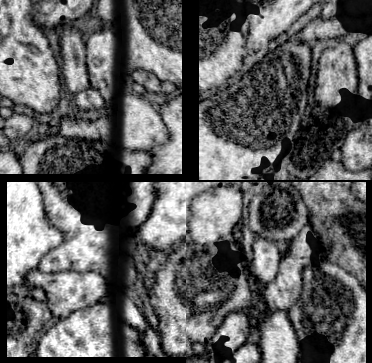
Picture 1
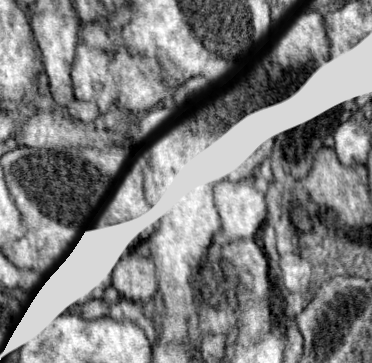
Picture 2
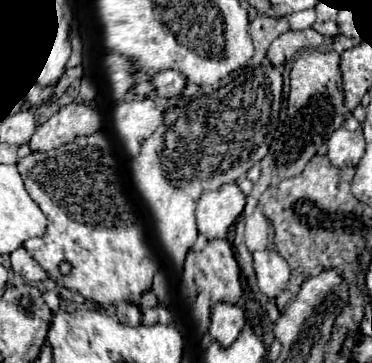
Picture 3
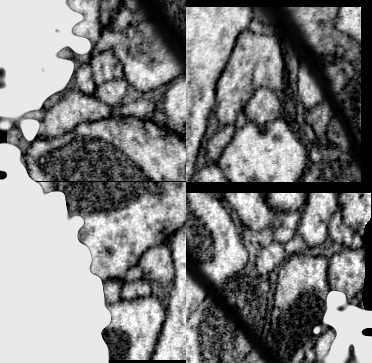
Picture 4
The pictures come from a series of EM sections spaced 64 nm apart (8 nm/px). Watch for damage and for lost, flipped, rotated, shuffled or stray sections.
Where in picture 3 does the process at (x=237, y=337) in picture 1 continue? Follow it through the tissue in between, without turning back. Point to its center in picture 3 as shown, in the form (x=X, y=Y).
(x=227, y=325)

